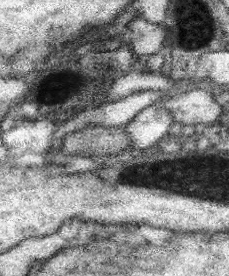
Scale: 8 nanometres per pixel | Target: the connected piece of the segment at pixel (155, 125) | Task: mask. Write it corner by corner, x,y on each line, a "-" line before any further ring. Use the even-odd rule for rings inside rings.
154,105
132,116
132,122
128,123
124,129
133,142
133,151
139,153
155,150
159,141
169,137
169,130
174,123
175,115
165,107

